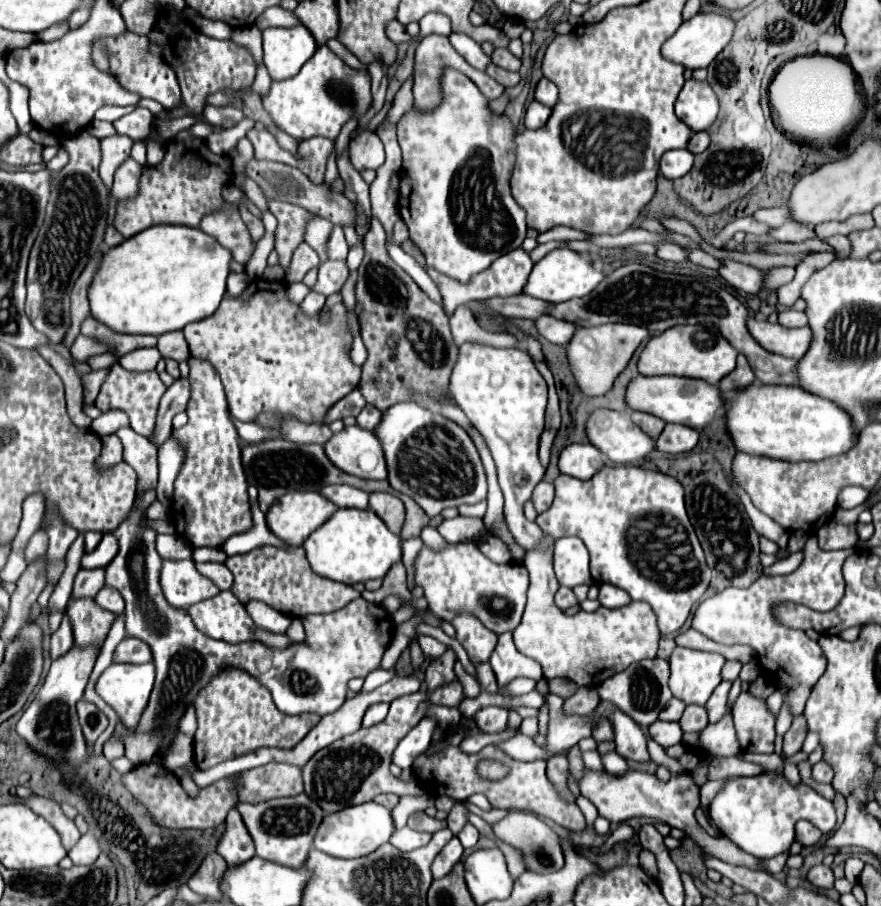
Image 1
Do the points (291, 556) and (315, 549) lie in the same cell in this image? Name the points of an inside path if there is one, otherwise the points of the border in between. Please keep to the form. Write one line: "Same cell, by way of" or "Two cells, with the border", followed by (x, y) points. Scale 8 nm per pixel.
Two cells, with the border (303, 546), (306, 550), (306, 557), (310, 567), (318, 575), (353, 586)

